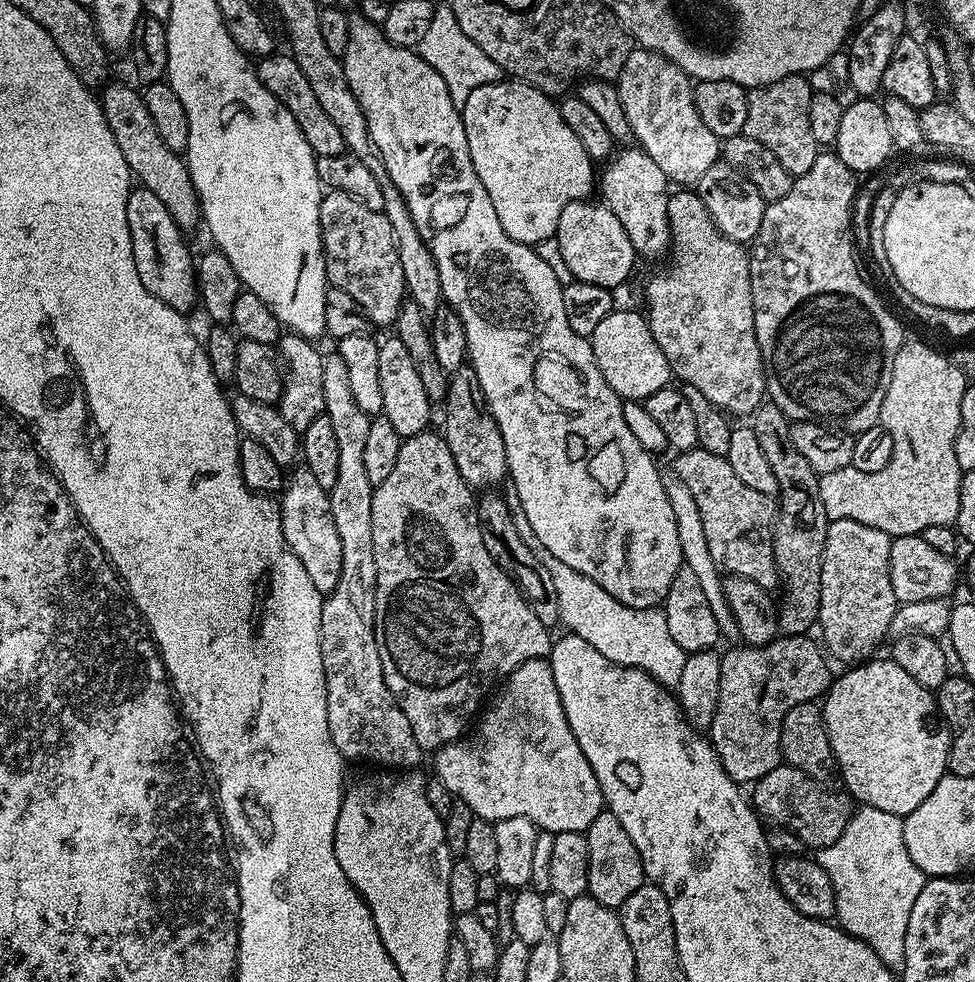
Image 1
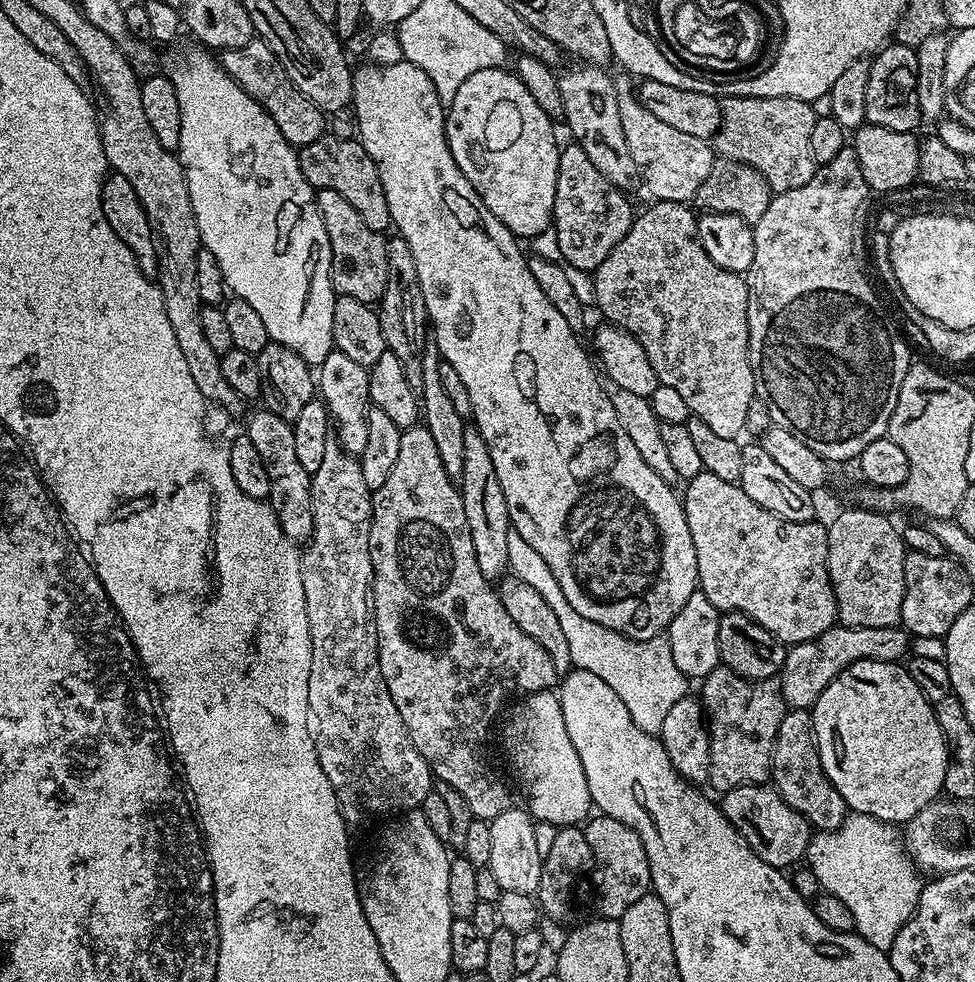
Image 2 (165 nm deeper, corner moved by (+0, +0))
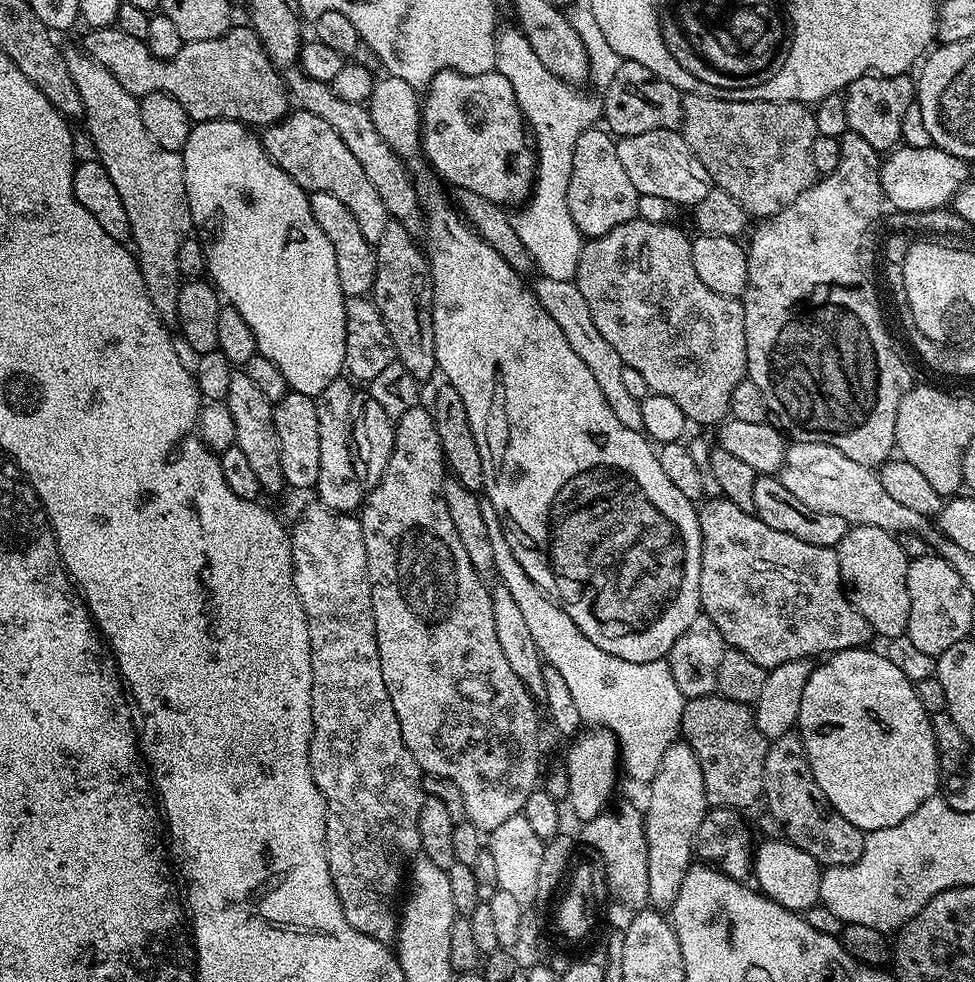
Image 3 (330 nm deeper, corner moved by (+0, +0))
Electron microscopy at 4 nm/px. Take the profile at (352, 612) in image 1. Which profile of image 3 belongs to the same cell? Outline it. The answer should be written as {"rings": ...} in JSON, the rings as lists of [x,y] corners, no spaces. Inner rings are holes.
{"rings":[[[313,502],[313,504],[297,518],[296,525],[291,525],[290,535],[292,538],[292,573],[294,574],[294,586],[296,587],[298,598],[302,602],[302,610],[306,614],[306,622],[308,623],[308,641],[312,647],[312,741],[308,747],[308,761],[310,762],[310,770],[312,771],[314,782],[318,786],[320,793],[324,795],[324,801],[328,803],[328,817],[326,818],[326,862],[330,866],[330,878],[334,882],[334,890],[338,894],[338,902],[342,902],[342,914],[346,914],[346,922],[350,922],[350,926],[354,926],[354,930],[358,930],[362,934],[366,934],[378,942],[388,944],[389,942],[395,941],[396,938],[398,912],[395,907],[392,909],[392,903],[396,900],[396,891],[399,890],[400,883],[402,883],[401,888],[405,883],[406,865],[420,852],[418,810],[422,810],[422,802],[426,795],[422,783],[422,773],[418,766],[418,762],[414,758],[414,754],[410,754],[410,750],[402,738],[402,730],[398,726],[398,714],[394,714],[394,706],[390,702],[390,694],[386,694],[386,682],[382,682],[382,662],[378,658],[378,642],[376,641],[376,627],[374,626],[374,614],[372,613],[372,591],[370,590],[370,578],[368,577],[368,567],[366,566],[366,542],[362,542],[362,526],[360,525],[359,519],[357,519],[355,515],[347,512],[335,512],[326,507],[325,504]]]}

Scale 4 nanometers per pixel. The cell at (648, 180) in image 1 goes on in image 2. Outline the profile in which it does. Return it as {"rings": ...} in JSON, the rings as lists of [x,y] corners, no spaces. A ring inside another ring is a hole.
{"rings":[[[576,62],[573,65],[573,68],[566,69],[567,67],[565,67],[558,76],[561,102],[564,107],[563,123],[568,123],[568,128],[572,131],[571,139],[580,144],[582,150],[586,150],[590,162],[594,162],[594,166],[598,166],[598,170],[602,170],[602,174],[606,174],[606,178],[610,178],[612,184],[616,184],[625,190],[631,189],[632,179],[635,181],[638,173],[634,158],[630,158],[630,146],[626,146],[626,134],[622,134],[622,117],[618,115],[616,81],[611,75],[608,77],[604,73],[605,69],[603,67],[595,64]]]}

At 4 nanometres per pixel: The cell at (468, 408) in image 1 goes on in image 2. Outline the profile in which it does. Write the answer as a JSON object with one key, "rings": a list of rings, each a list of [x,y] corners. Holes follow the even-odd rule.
{"rings":[[[474,426],[465,427],[464,458],[462,474],[458,481],[462,506],[466,510],[466,522],[470,525],[470,539],[474,541],[474,558],[478,558],[478,570],[488,581],[496,582],[509,571],[506,545],[512,531],[510,514],[506,510],[506,498],[502,494],[502,485],[494,471],[494,461],[490,459],[490,450],[482,434]]]}

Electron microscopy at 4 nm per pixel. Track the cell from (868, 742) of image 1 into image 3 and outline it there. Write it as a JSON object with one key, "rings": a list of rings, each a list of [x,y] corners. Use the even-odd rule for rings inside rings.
{"rings":[[[868,646],[847,648],[821,659],[813,667],[806,690],[802,690],[802,706],[796,719],[814,782],[822,786],[822,794],[826,794],[834,810],[865,834],[886,826],[898,826],[898,822],[910,818],[922,802],[937,795],[942,784],[932,717],[922,702],[918,702],[913,677],[908,677],[890,657],[870,649]]]}

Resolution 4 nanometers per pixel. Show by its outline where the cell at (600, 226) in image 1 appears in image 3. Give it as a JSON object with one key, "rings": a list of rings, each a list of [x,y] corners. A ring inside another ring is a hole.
{"rings":[[[600,126],[580,132],[578,142],[574,142],[574,166],[570,170],[566,206],[570,206],[570,218],[574,218],[574,226],[578,226],[581,237],[610,234],[610,230],[637,219],[640,197],[640,192],[634,190],[634,182],[630,182],[618,158],[616,140]]]}

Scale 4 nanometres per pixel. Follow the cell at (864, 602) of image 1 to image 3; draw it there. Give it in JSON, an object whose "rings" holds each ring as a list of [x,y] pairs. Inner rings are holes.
{"rings":[[[853,524],[842,542],[835,547],[840,567],[840,582],[848,601],[870,622],[877,637],[896,640],[905,635],[910,618],[910,590],[906,586],[908,555],[902,550],[899,539],[893,533],[878,526]]]}

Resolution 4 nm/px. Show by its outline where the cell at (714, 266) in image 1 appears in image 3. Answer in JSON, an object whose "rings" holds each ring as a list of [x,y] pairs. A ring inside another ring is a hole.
{"rings":[[[634,219],[610,230],[610,234],[593,236],[580,249],[578,258],[578,270],[574,283],[578,290],[582,290],[582,298],[586,298],[586,306],[590,306],[590,315],[594,317],[594,326],[618,350],[618,358],[622,358],[625,368],[638,370],[642,374],[642,379],[646,382],[649,393],[658,396],[669,396],[678,402],[682,409],[682,414],[688,417],[693,425],[713,424],[719,425],[721,421],[729,415],[731,406],[731,395],[734,388],[742,383],[748,371],[748,359],[746,358],[746,334],[744,333],[744,306],[737,297],[727,296],[726,294],[714,294],[710,286],[705,286],[694,271],[694,258],[692,257],[692,242],[689,233],[684,233],[682,229],[675,228],[675,223],[659,224],[642,219]]]}

